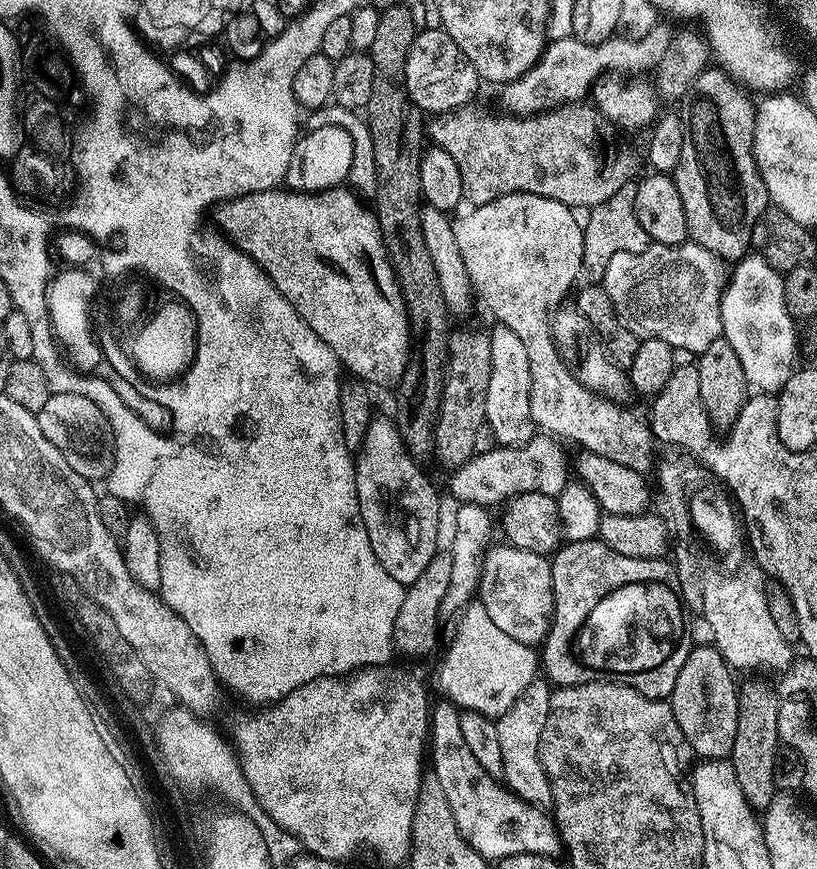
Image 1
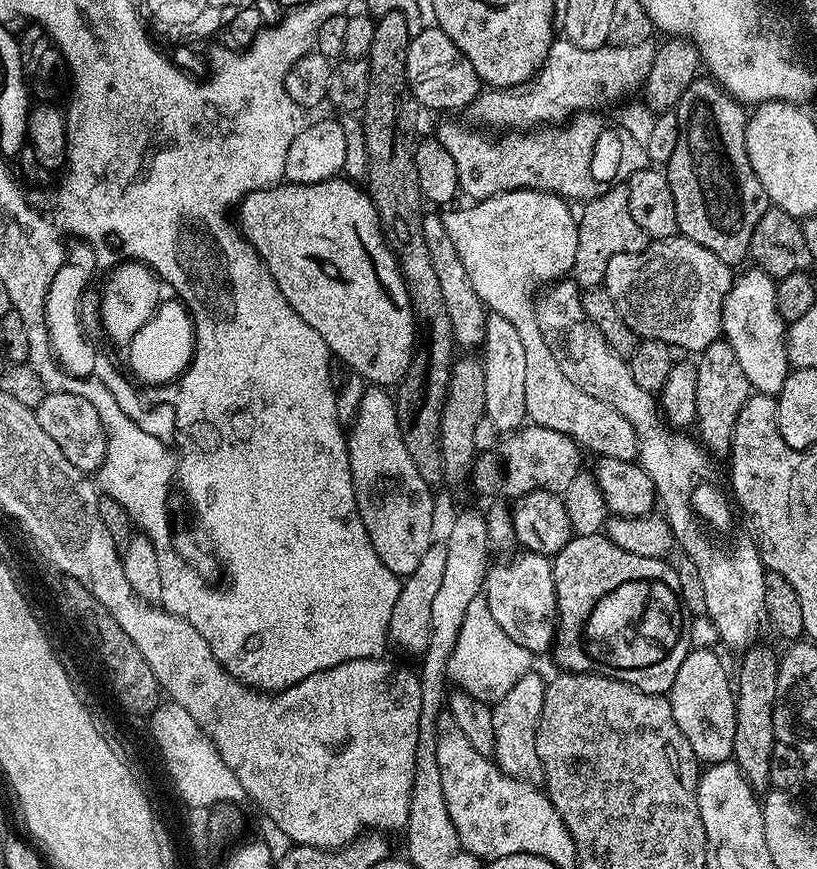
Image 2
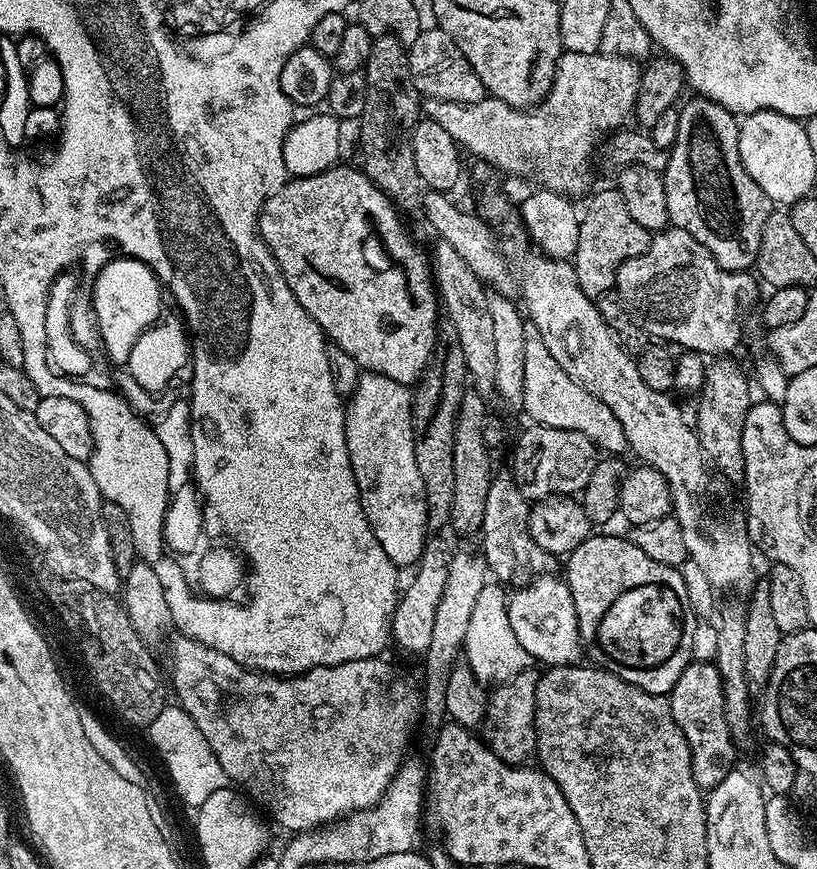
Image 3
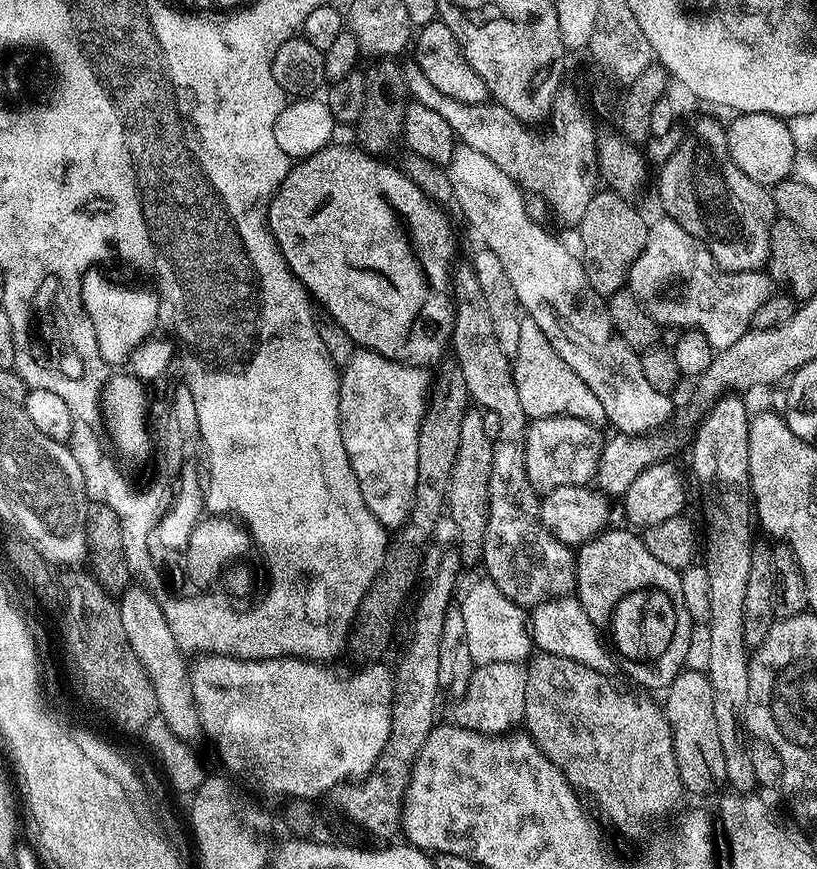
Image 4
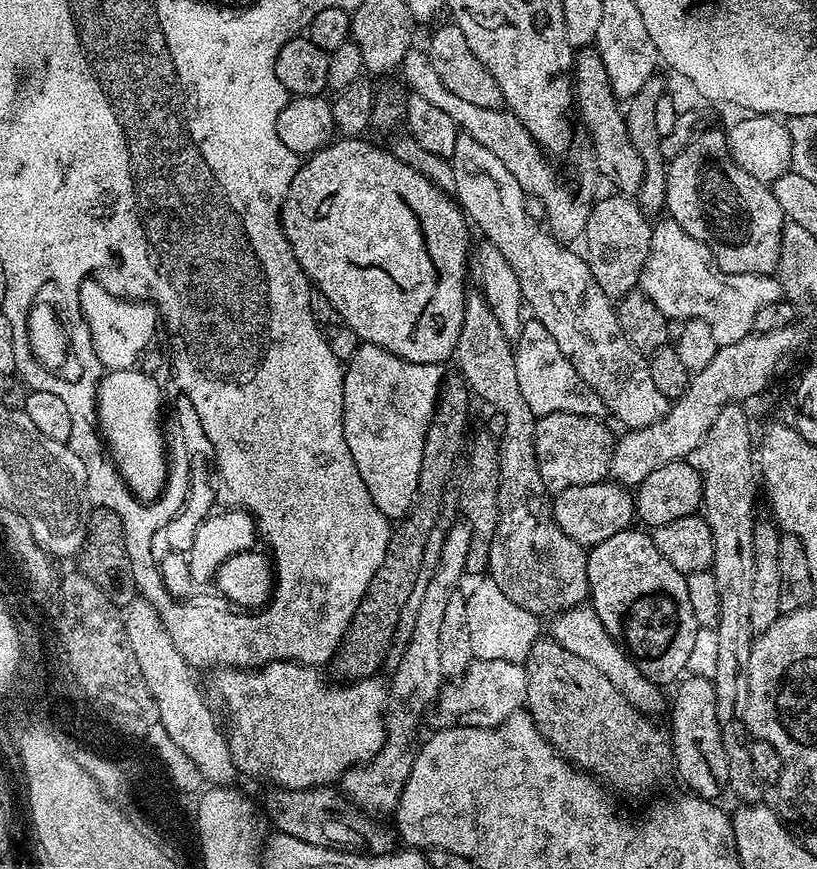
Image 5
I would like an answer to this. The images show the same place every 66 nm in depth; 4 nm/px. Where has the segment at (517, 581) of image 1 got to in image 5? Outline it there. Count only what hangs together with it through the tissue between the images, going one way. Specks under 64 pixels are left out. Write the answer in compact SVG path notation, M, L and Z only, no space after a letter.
M592 607L565 608L564 611L557 611L551 618L553 618L551 639L557 648L562 648L570 654L578 654L578 658L590 662L590 666L602 670L602 674L606 674L606 678L610 678L610 682L614 682L617 690L637 708L648 710L651 704L659 702L661 689L653 684L637 665L635 668L628 661L629 653L620 644L621 649L612 641L609 629L600 621Z

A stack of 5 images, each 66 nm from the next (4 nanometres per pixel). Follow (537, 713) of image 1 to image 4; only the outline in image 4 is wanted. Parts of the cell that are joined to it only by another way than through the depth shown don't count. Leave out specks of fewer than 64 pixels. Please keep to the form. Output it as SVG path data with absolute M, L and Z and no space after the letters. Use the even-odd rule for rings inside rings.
M488 663L475 667L468 680L468 688L459 699L452 716L460 728L474 730L484 735L505 735L524 720L526 682L529 667L525 663ZM494 690L498 690L494 694Z

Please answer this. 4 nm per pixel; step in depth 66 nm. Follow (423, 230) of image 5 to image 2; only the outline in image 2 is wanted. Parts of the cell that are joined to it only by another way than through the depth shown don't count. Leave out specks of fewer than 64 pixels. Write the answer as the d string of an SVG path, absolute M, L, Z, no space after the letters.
M333 178L317 184L281 182L275 188L263 188L257 192L251 192L238 205L238 213L240 212L238 227L241 236L248 241L249 246L260 256L260 261L270 270L270 274L274 278L278 290L282 290L286 302L290 302L292 309L306 323L314 326L314 330L318 330L322 342L326 342L329 353L339 363L341 360L346 367L353 368L362 379L369 380L367 382L369 385L389 386L388 384L392 384L391 386L396 386L403 380L412 361L413 351L417 347L418 321L416 313L412 311L412 299L408 296L408 287L404 281L404 275L400 272L396 255L390 251L388 242L384 238L384 231L380 229L380 216L376 213L376 207L372 205L372 197L361 185L360 189L358 185L351 184L351 182L353 181L348 178Z

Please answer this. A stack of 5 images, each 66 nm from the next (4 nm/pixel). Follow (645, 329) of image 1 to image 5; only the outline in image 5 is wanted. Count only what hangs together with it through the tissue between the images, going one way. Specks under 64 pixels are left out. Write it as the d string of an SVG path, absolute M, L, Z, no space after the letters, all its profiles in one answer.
M663 218L652 224L650 250L640 272L639 291L654 302L669 321L700 320L710 326L717 345L733 344L746 338L754 329L754 314L762 306L782 299L775 275L746 273L741 276L720 272L713 261L713 249L699 240L676 220Z

